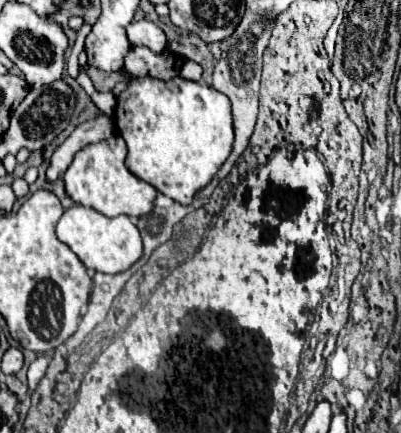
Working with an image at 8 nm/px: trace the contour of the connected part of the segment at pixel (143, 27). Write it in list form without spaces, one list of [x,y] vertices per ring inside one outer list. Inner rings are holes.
[[[137,20],[127,26],[127,38],[133,46],[147,46],[153,52],[165,50],[165,34],[149,20]]]

